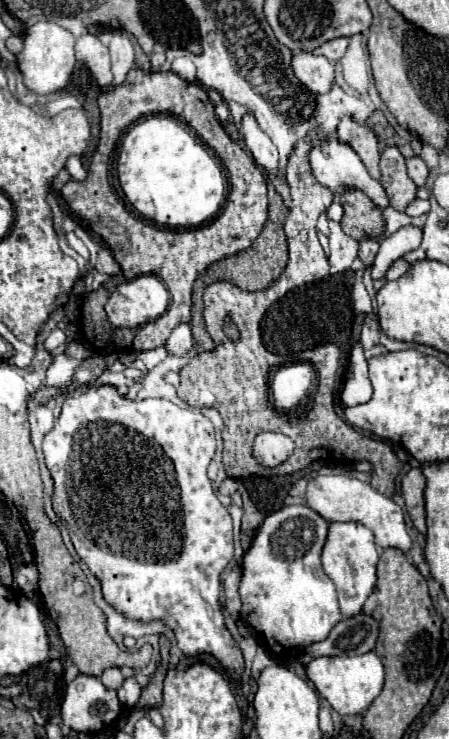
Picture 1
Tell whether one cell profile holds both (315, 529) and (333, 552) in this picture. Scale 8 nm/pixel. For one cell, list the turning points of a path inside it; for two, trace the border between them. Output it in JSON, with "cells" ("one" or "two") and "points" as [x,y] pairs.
{"cells":"two","points":[[329,523],[328,537],[322,550],[321,563],[326,576],[332,580],[336,587],[343,619]]}

